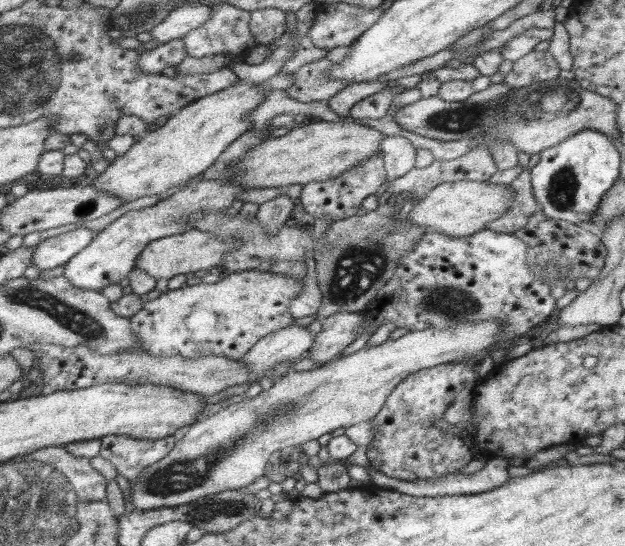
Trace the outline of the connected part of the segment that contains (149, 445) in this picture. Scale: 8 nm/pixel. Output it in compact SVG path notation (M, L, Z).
M115 435L101 437L100 440L99 455L111 461L117 473L131 483L134 483L147 467L166 457L175 444L173 436L138 439Z

